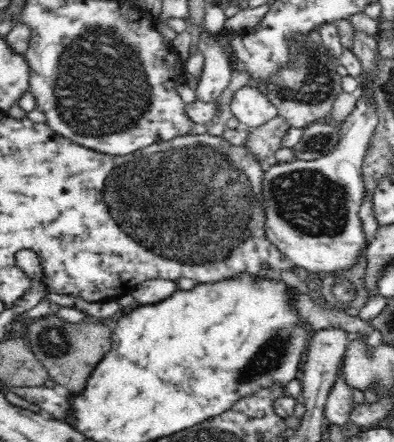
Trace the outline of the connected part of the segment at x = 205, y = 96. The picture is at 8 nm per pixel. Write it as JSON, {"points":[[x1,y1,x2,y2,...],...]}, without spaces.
{"points":[[203,32,198,40,197,50,204,60,203,74,197,80,198,86,193,90,197,99,201,102,216,102,224,87,229,83,232,70,229,68,227,59,224,57,216,37,210,32]]}

